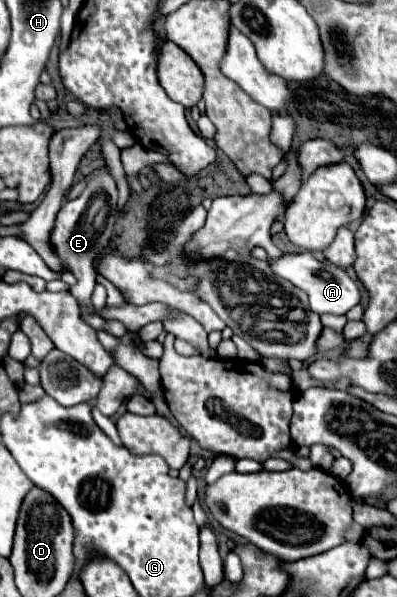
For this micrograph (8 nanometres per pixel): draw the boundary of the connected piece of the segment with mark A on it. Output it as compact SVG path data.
M283 253L277 259L269 259L269 265L273 267L273 273L279 277L291 281L295 287L305 291L311 301L311 309L315 313L333 313L333 315L345 315L353 305L361 301L357 283L337 265L333 263L321 263L311 253Z

